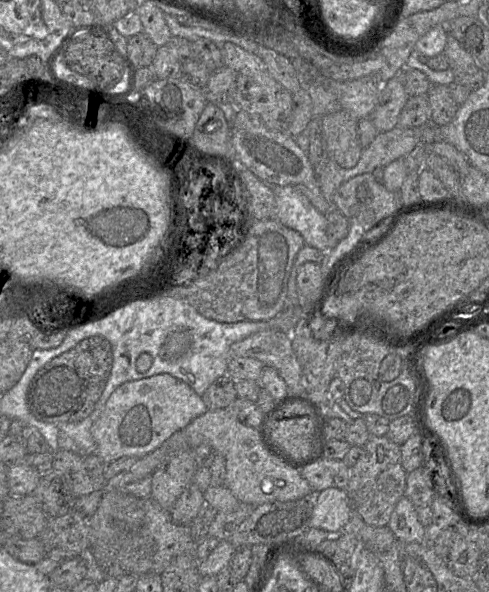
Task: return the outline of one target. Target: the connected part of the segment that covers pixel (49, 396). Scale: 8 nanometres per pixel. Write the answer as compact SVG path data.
M102 336L80 341L67 352L53 358L34 376L27 393L27 405L38 420L58 424L79 422L96 407L108 381L113 362L111 344Z

